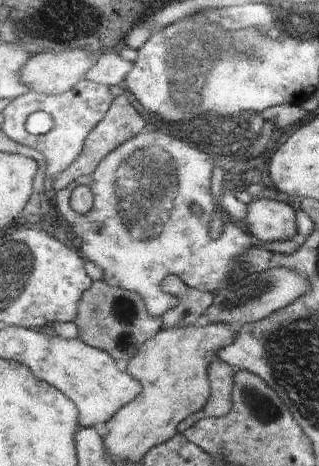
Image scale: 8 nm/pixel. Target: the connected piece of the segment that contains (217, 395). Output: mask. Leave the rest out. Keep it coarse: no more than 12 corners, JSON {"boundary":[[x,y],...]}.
{"boundary":[[214,356],[208,368],[210,400],[179,424],[184,432],[200,419],[232,412],[234,368]]}

